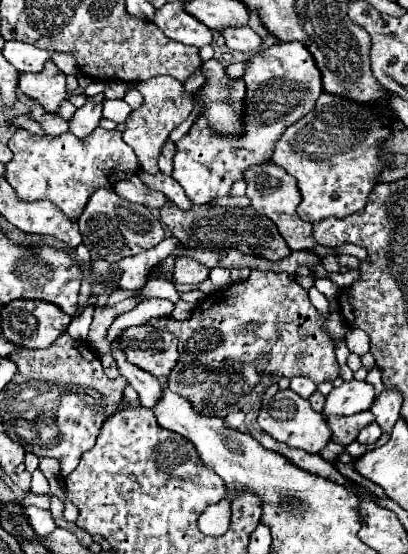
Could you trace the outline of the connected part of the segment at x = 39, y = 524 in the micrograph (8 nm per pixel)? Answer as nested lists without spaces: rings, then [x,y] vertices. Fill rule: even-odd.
[[[26,506],[24,512],[26,512],[28,522],[30,522],[32,530],[36,532],[36,536],[46,538],[56,528],[56,524],[54,524],[54,520],[52,520],[52,516],[50,516],[48,510],[40,510],[36,506]]]

